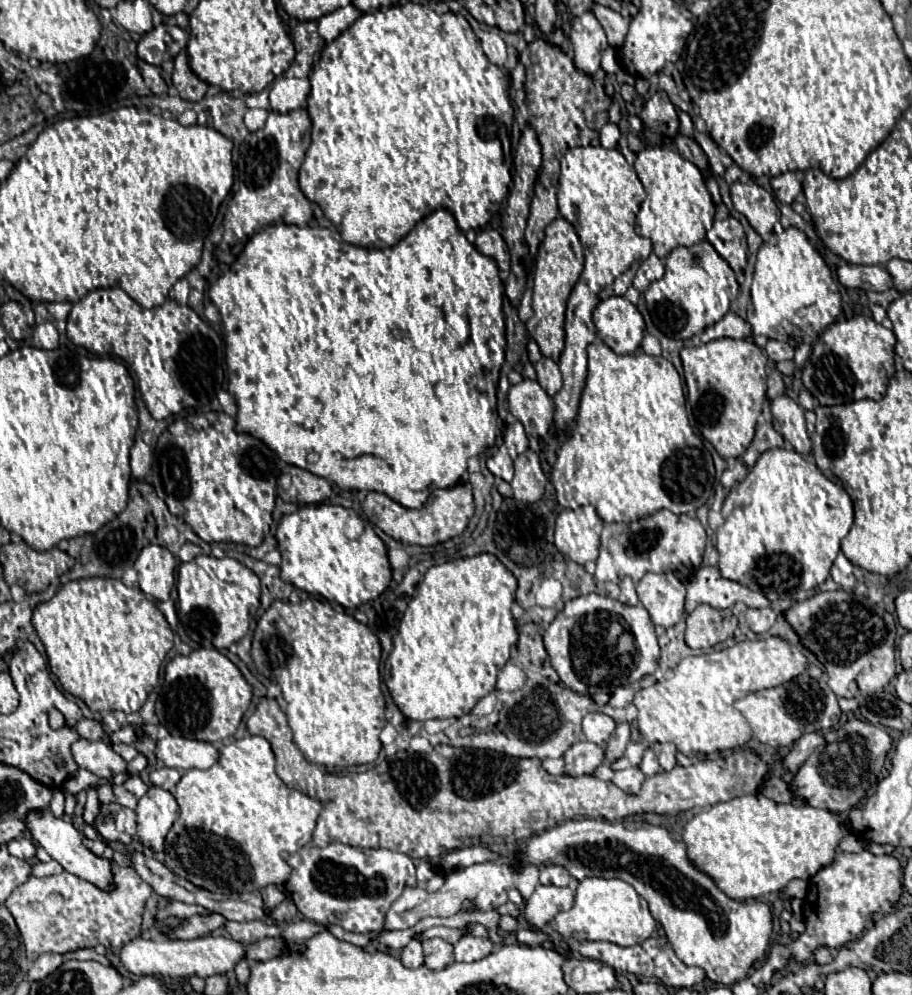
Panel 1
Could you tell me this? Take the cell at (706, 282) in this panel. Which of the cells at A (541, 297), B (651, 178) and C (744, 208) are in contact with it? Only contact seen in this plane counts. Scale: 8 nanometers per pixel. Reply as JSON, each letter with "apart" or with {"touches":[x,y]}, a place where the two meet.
{"A":"apart","B":{"touches":[684,246]},"C":"apart"}

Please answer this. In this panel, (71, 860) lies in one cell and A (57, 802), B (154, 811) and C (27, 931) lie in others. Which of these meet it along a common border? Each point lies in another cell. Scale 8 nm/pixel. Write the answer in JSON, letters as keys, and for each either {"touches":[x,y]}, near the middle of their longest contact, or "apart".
{"A":{"touches":[53,814]},"B":"apart","C":{"touches":[91,881]}}

